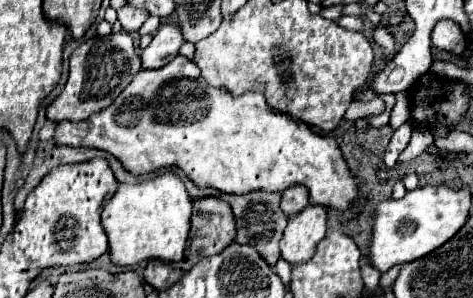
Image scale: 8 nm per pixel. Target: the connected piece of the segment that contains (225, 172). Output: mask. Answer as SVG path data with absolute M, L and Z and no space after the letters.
M176 56L168 66L164 68L158 68L158 70L142 70L142 74L136 74L136 78L132 80L132 84L118 96L118 100L108 108L108 110L102 110L100 114L94 114L92 118L84 120L84 122L62 122L56 126L56 134L54 134L54 140L56 144L62 144L62 146L88 146L88 148L100 148L100 150L106 150L110 152L112 156L116 156L122 166L138 176L138 174L148 174L152 170L158 170L158 168L164 168L164 166L176 166L180 170L184 170L184 174L200 188L216 188L220 192L226 192L226 194L248 194L248 192L254 192L254 190L264 190L264 192L284 192L288 186L306 186L308 188L308 194L310 194L310 204L316 204L316 206L324 206L324 208L332 208L332 210L338 210L338 212L346 212L354 200L358 198L358 180L352 176L350 168L348 168L348 162L342 158L342 152L336 144L336 140L332 136L320 136L320 134L314 134L304 122L296 122L292 116L288 114L280 114L278 110L272 110L268 108L266 100L262 94L258 92L248 92L248 94L242 94L240 98L232 98L232 94L220 90L220 88L214 88L210 86L208 82L204 82L204 78L200 76L200 70L196 66L196 62L184 58L184 56Z

